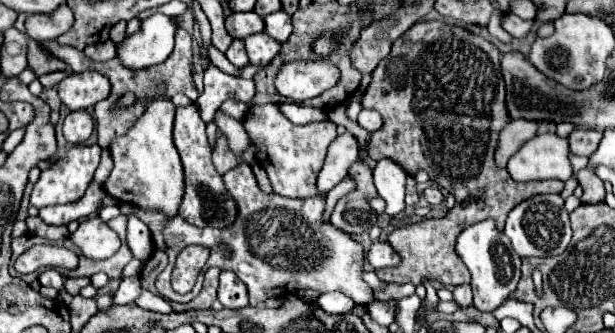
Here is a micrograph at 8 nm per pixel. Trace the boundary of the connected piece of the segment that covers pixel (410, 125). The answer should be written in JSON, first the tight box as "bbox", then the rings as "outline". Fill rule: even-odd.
{"bbox":[362,20,564,286],"outline":[[[420,20],[408,32],[404,32],[394,44],[388,58],[384,58],[378,68],[372,72],[372,82],[362,98],[364,108],[374,108],[382,114],[384,126],[372,132],[368,150],[374,160],[394,160],[402,170],[414,176],[418,170],[426,170],[434,182],[446,188],[454,198],[456,204],[448,214],[440,220],[422,220],[416,224],[400,226],[388,234],[386,242],[398,252],[400,264],[394,268],[378,270],[378,278],[386,284],[406,284],[412,282],[414,286],[422,284],[422,278],[438,280],[444,286],[458,286],[470,282],[470,272],[454,254],[454,242],[458,234],[480,220],[494,218],[498,230],[504,228],[504,220],[508,212],[520,204],[522,200],[534,194],[560,194],[564,182],[560,180],[538,180],[538,182],[514,182],[506,168],[498,168],[494,162],[494,152],[498,144],[498,134],[508,124],[510,116],[504,104],[504,80],[500,72],[500,52],[498,48],[460,28],[456,24],[446,24],[440,20]]]}

